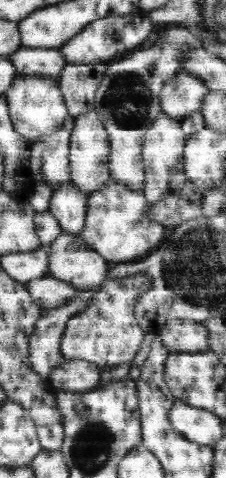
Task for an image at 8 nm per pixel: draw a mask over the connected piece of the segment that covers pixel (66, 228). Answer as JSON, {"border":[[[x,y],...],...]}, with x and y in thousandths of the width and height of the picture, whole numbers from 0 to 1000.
{"border":[[[310,383],[248,393],[239,408],[230,408],[230,416],[221,416],[221,429],[212,437],[265,464],[265,475],[283,485],[354,490],[354,483],[367,481],[372,462],[381,460],[389,441],[394,408],[394,402],[363,400]]]}

